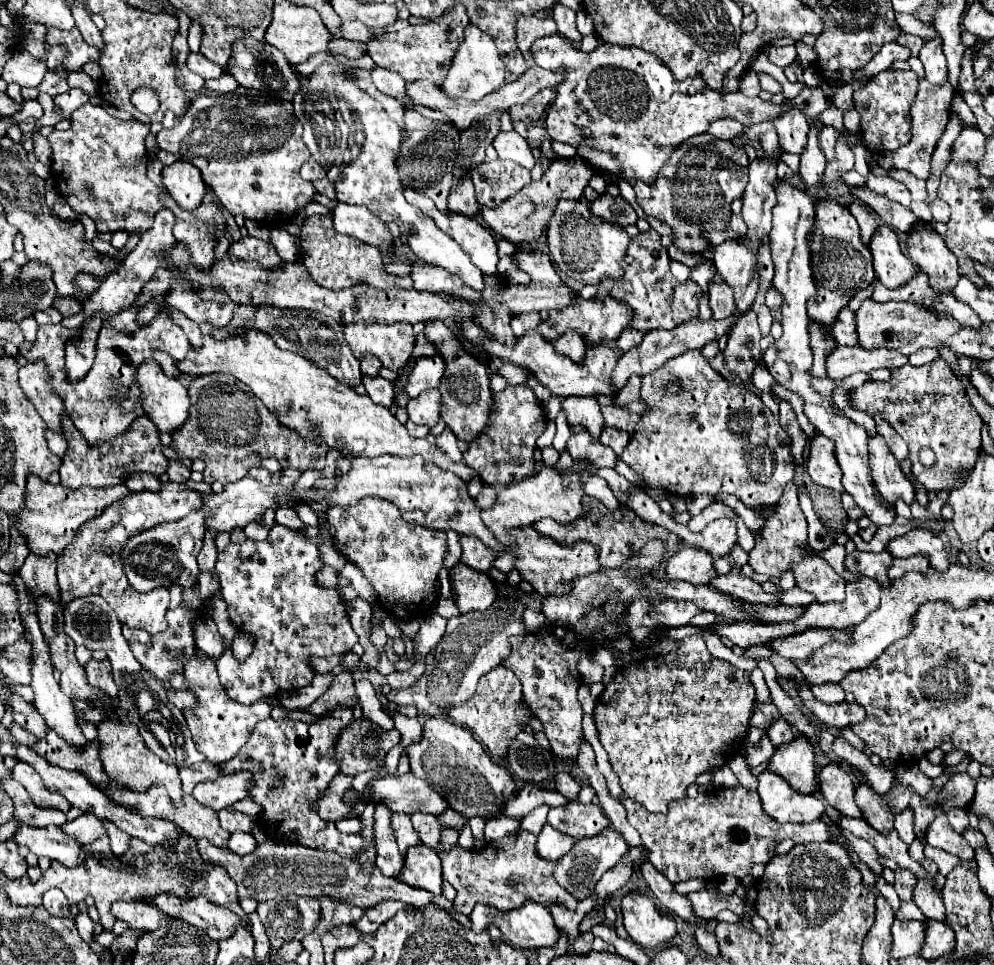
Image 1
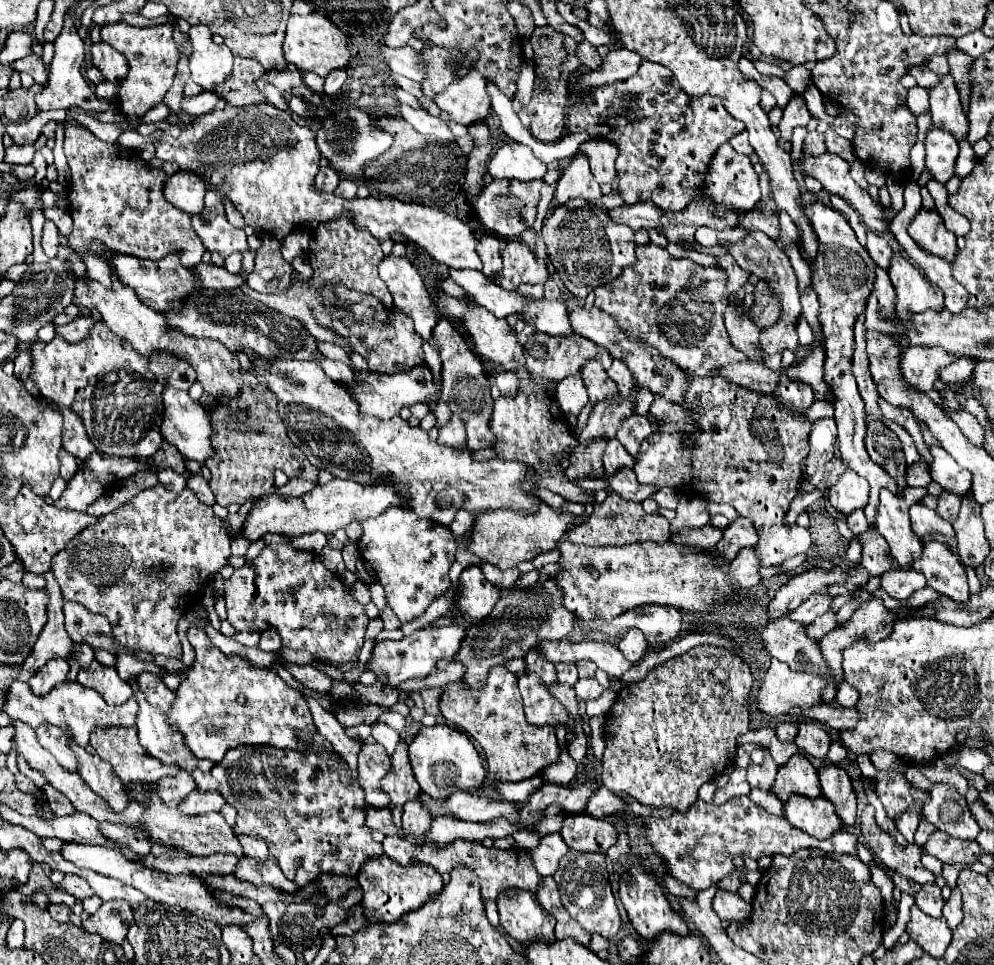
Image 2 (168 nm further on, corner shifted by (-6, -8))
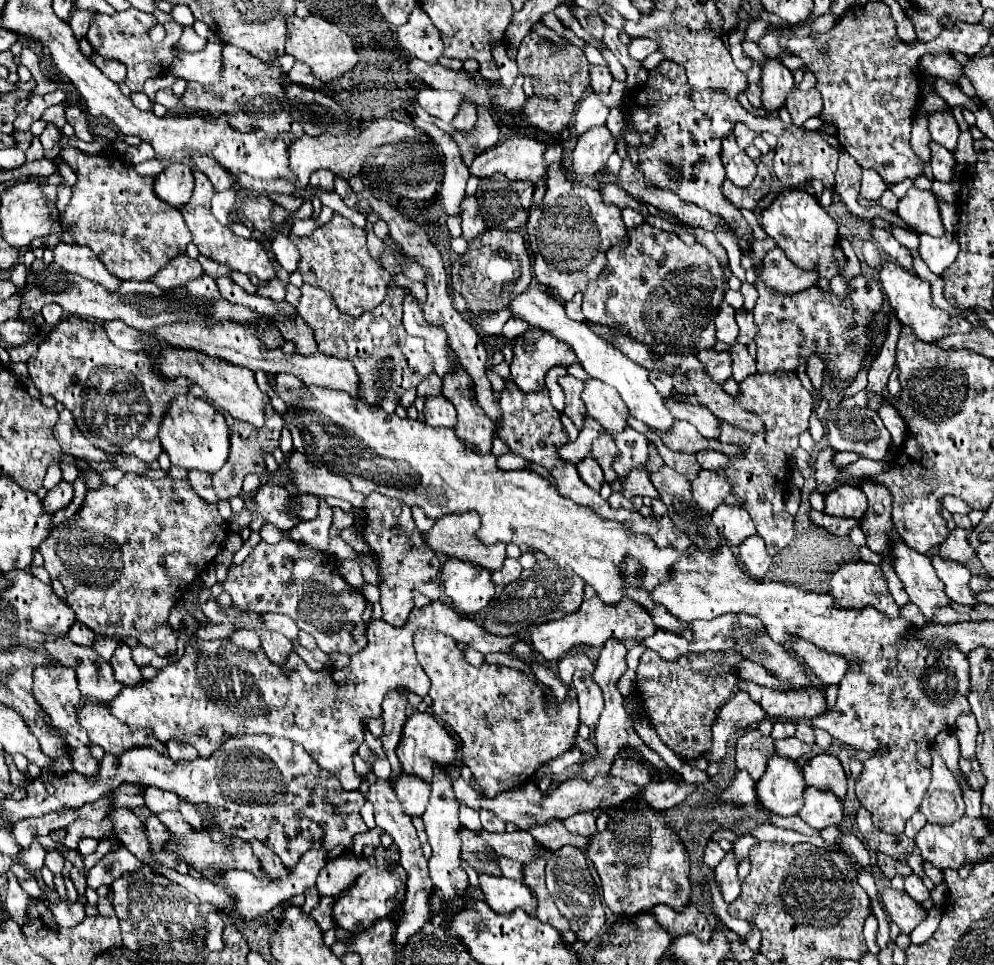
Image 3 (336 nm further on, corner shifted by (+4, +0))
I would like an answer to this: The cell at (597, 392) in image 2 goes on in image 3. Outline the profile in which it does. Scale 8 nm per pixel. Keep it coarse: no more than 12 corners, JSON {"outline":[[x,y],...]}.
{"outline":[[583,380],[587,414],[609,434],[627,426],[619,392],[599,380]]}

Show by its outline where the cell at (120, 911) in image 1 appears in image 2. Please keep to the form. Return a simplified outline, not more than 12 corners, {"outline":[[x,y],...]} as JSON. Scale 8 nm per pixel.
{"outline":[[103,902],[81,926],[107,942],[121,944],[127,936],[129,908]]}

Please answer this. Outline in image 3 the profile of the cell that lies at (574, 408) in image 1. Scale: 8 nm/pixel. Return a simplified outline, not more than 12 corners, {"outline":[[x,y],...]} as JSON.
{"outline":[[593,456],[577,464],[581,480],[599,490],[603,470]]}

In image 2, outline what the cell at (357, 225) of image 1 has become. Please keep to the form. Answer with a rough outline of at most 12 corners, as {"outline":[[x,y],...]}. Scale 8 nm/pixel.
{"outline":[[407,258],[379,264],[395,308],[409,314],[429,340],[441,320],[423,278]]}

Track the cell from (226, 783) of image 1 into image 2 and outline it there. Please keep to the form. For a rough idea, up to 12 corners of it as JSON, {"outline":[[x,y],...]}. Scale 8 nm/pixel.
{"outline":[[193,790],[181,800],[185,816],[219,812],[225,800],[215,792]]}

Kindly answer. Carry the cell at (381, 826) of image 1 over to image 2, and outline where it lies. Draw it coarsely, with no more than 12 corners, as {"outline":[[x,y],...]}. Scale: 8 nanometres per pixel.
{"outline":[[401,738],[393,770],[381,780],[391,796],[393,822],[401,824],[401,808],[421,792]]}

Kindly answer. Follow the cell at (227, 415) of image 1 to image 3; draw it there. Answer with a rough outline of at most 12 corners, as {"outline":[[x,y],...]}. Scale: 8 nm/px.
{"outline":[[267,404],[265,426],[233,428],[229,458],[213,488],[241,492],[247,474],[265,472],[263,452],[279,446],[283,418]]}

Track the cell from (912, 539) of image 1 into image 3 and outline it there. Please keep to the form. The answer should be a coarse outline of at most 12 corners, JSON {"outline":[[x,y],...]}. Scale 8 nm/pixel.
{"outline":[[933,554],[931,562],[951,602],[977,604],[963,564]]}

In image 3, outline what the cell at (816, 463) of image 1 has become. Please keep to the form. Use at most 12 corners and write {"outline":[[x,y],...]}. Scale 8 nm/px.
{"outline":[[841,486],[825,496],[825,512],[861,520],[867,498]]}

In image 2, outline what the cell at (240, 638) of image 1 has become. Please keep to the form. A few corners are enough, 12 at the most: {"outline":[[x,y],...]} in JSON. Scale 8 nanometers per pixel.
{"outline":[[275,628],[261,634],[265,652],[277,652],[283,648],[279,632]]}

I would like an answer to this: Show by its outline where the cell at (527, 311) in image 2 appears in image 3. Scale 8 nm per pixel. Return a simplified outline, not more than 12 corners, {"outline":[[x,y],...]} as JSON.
{"outline":[[509,296],[511,316],[571,344],[579,364],[659,430],[673,416],[649,370],[571,320],[559,296]]}

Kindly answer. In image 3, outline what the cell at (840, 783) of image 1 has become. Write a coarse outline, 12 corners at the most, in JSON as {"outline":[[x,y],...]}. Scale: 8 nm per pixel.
{"outline":[[817,754],[803,766],[807,786],[845,800],[847,778],[837,756]]}

